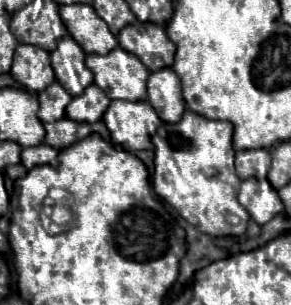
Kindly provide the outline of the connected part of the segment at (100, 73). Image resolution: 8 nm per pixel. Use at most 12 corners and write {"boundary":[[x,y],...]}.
{"boundary":[[115,47],[87,55],[107,97],[147,99],[147,67]]}

